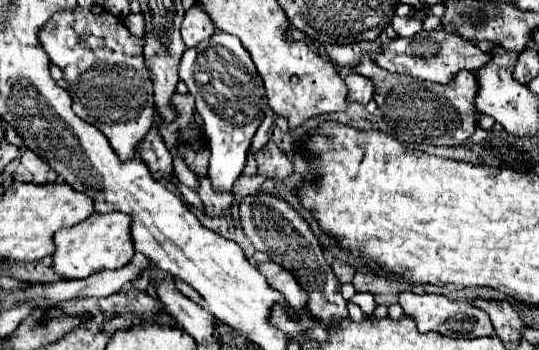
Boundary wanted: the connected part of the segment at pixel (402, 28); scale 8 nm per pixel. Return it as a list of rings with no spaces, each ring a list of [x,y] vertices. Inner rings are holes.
[[[393,17],[391,25],[399,37],[413,37],[421,31],[421,23],[415,17]]]

